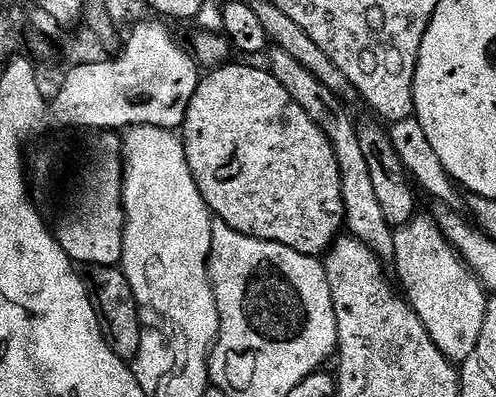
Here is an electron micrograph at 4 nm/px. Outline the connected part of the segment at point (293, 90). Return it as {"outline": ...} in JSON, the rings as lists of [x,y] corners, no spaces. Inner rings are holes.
{"outline":[[[274,46],[268,52],[268,70],[291,93],[291,97],[319,125],[319,129],[327,137],[327,141],[335,149],[335,157],[339,161],[339,173],[343,185],[343,205],[345,206],[345,227],[348,234],[359,240],[363,245],[370,247],[378,259],[392,260],[393,257],[393,232],[387,217],[383,217],[383,209],[379,206],[379,196],[375,193],[375,184],[371,182],[371,173],[367,169],[367,160],[363,157],[363,149],[359,145],[358,124],[353,124],[353,119],[341,108],[342,100],[331,89],[327,89],[322,81],[316,79],[299,61],[284,51],[279,46]]]}

